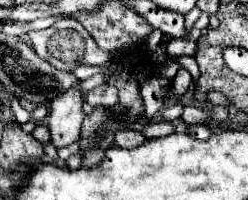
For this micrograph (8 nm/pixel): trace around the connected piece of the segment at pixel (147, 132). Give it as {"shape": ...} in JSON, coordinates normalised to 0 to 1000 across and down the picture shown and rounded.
{"shape":[[[609,610],[609,620],[593,620],[593,630],[569,650],[569,670],[577,670],[585,690],[673,680],[673,670],[698,670],[698,660],[714,660],[714,630],[706,630],[698,610]]]}

